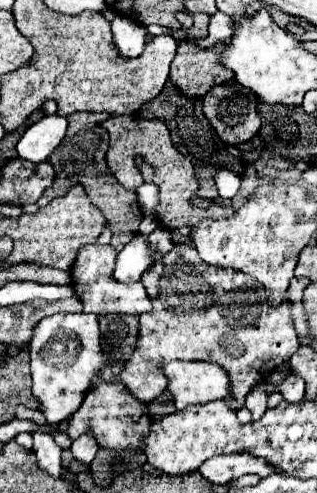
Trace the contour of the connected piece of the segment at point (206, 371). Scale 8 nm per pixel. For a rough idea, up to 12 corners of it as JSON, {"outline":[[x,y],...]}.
{"outline":[[159,365],[177,409],[231,397],[221,365]]}

